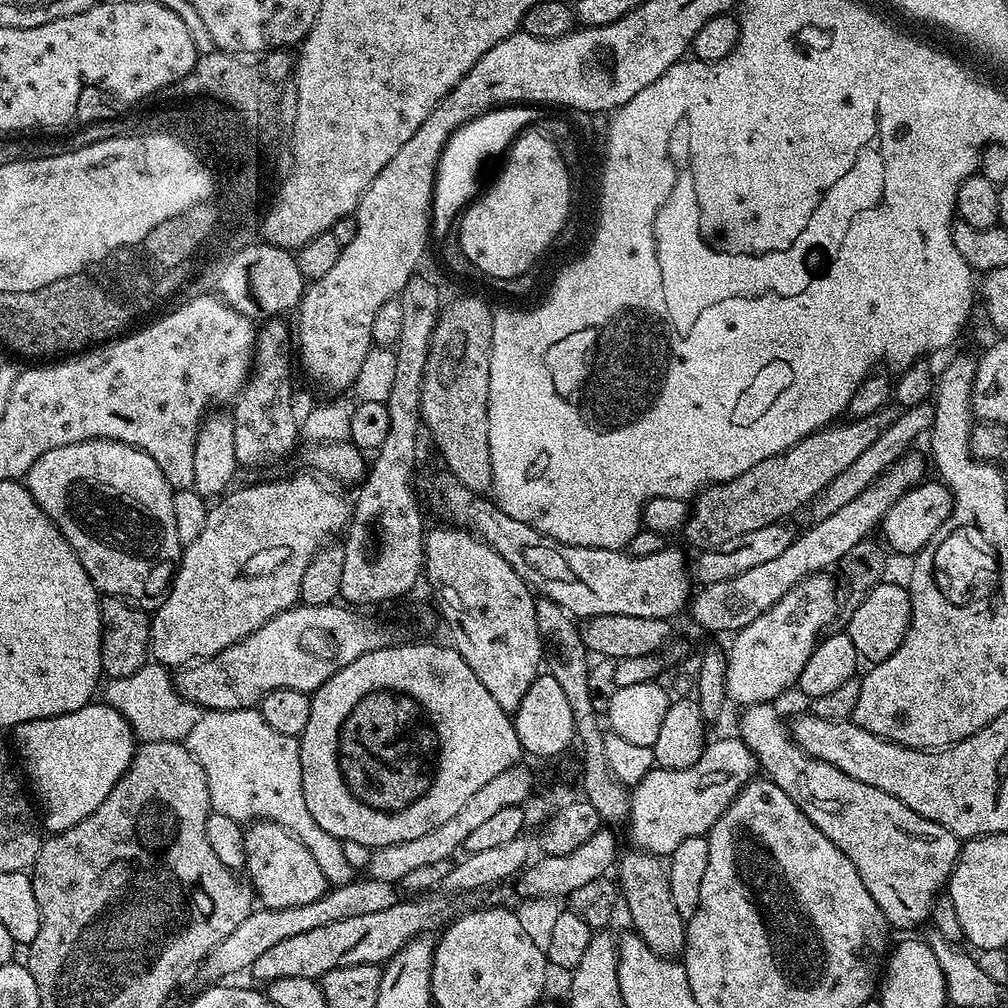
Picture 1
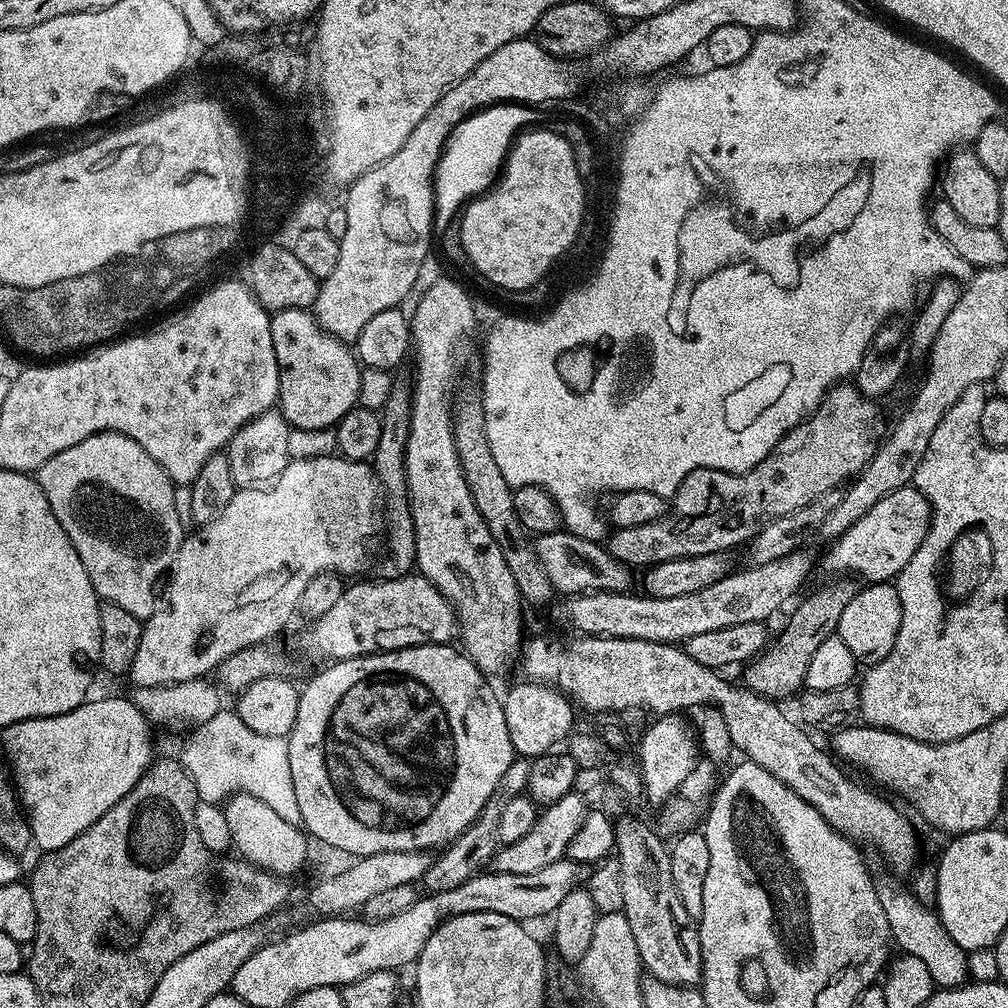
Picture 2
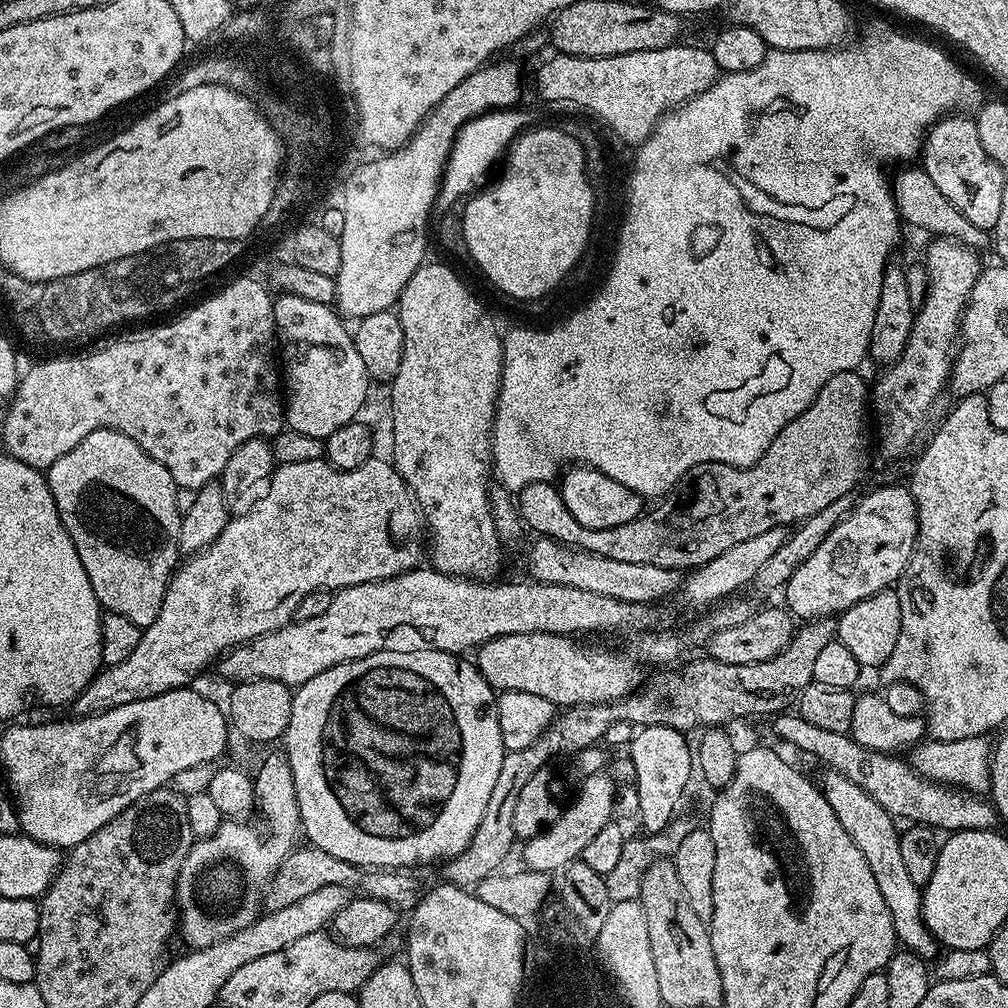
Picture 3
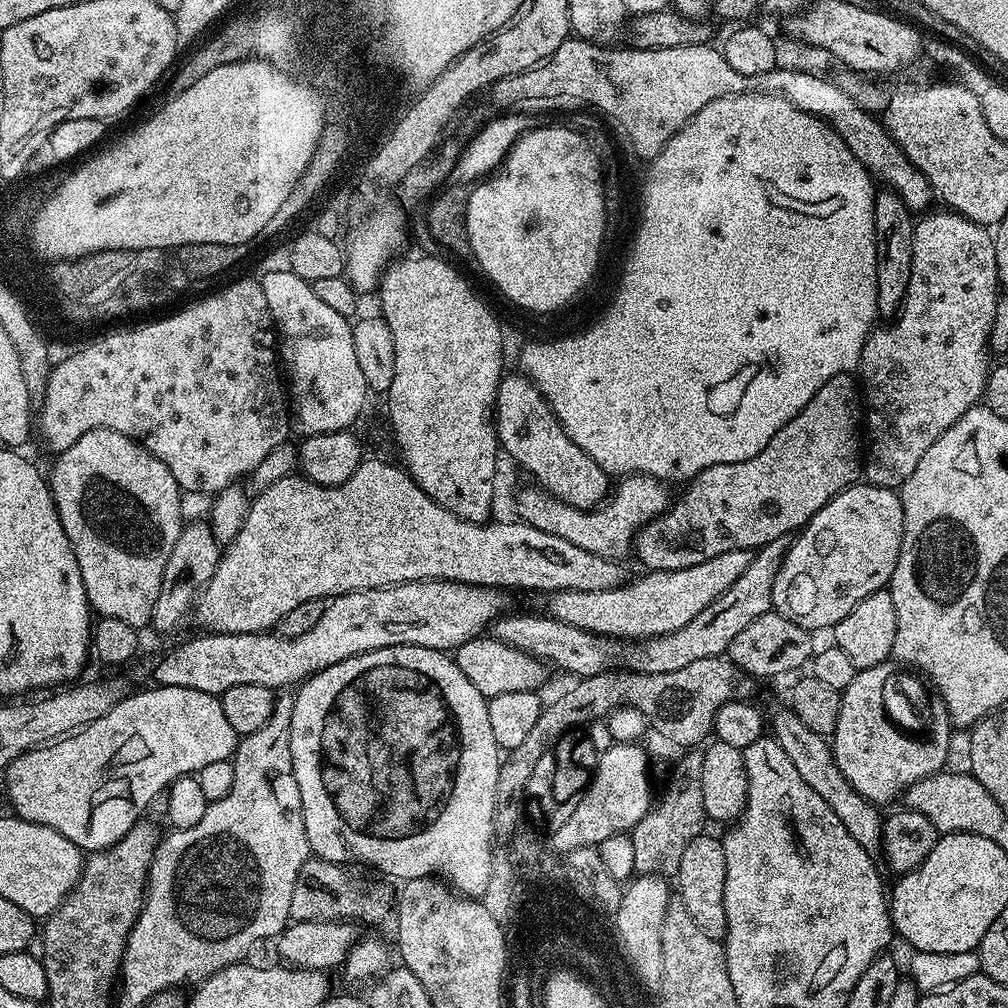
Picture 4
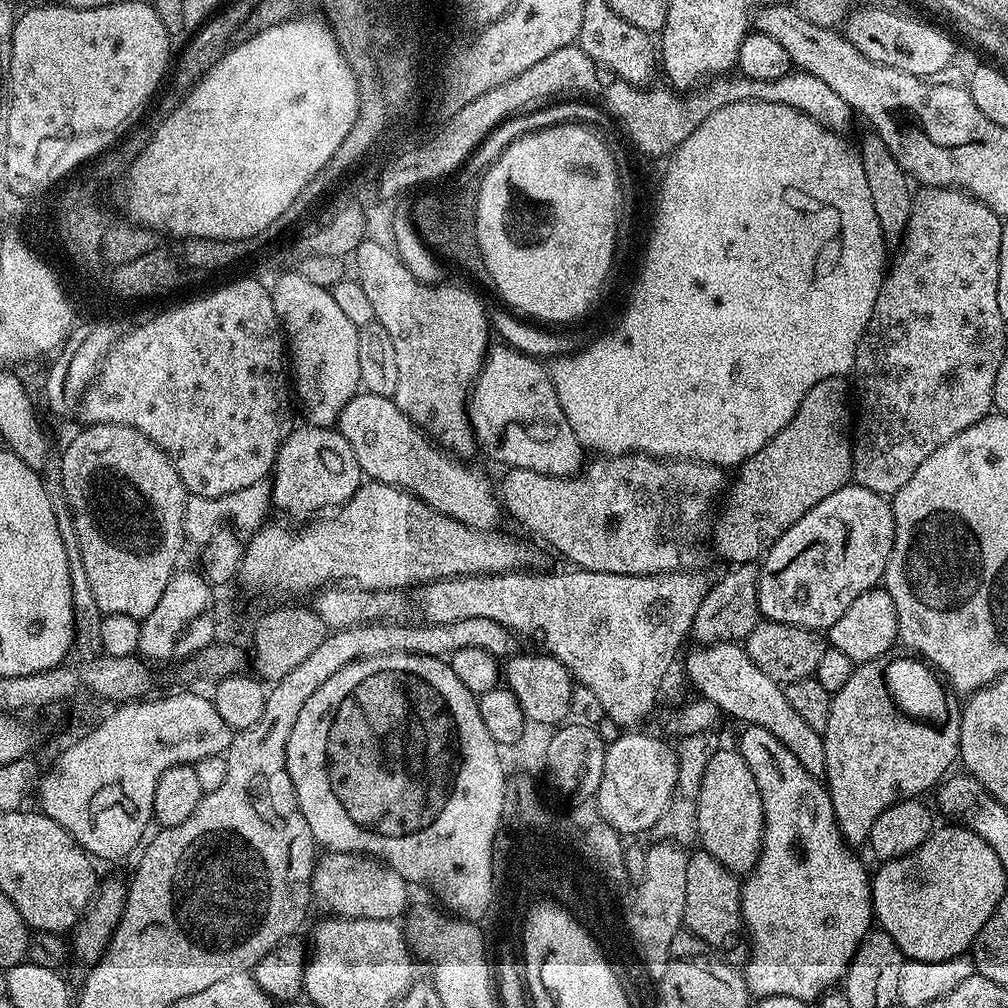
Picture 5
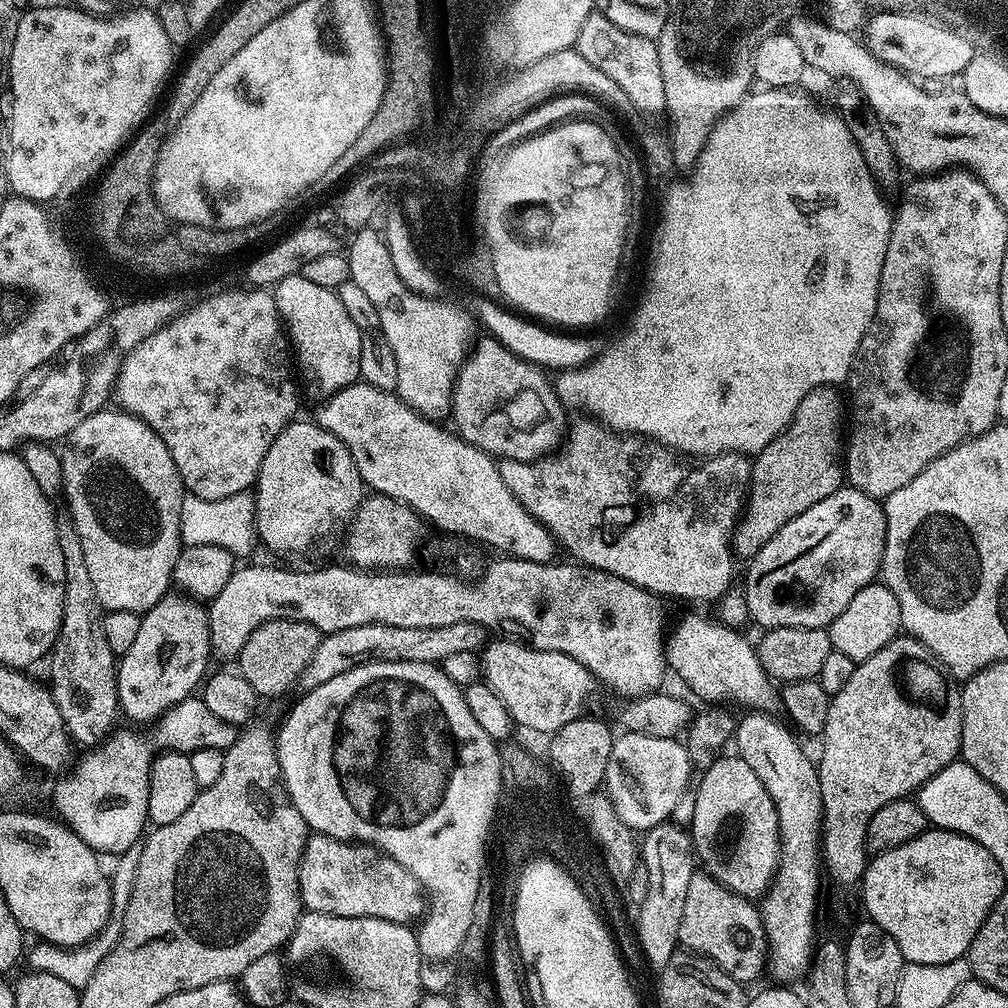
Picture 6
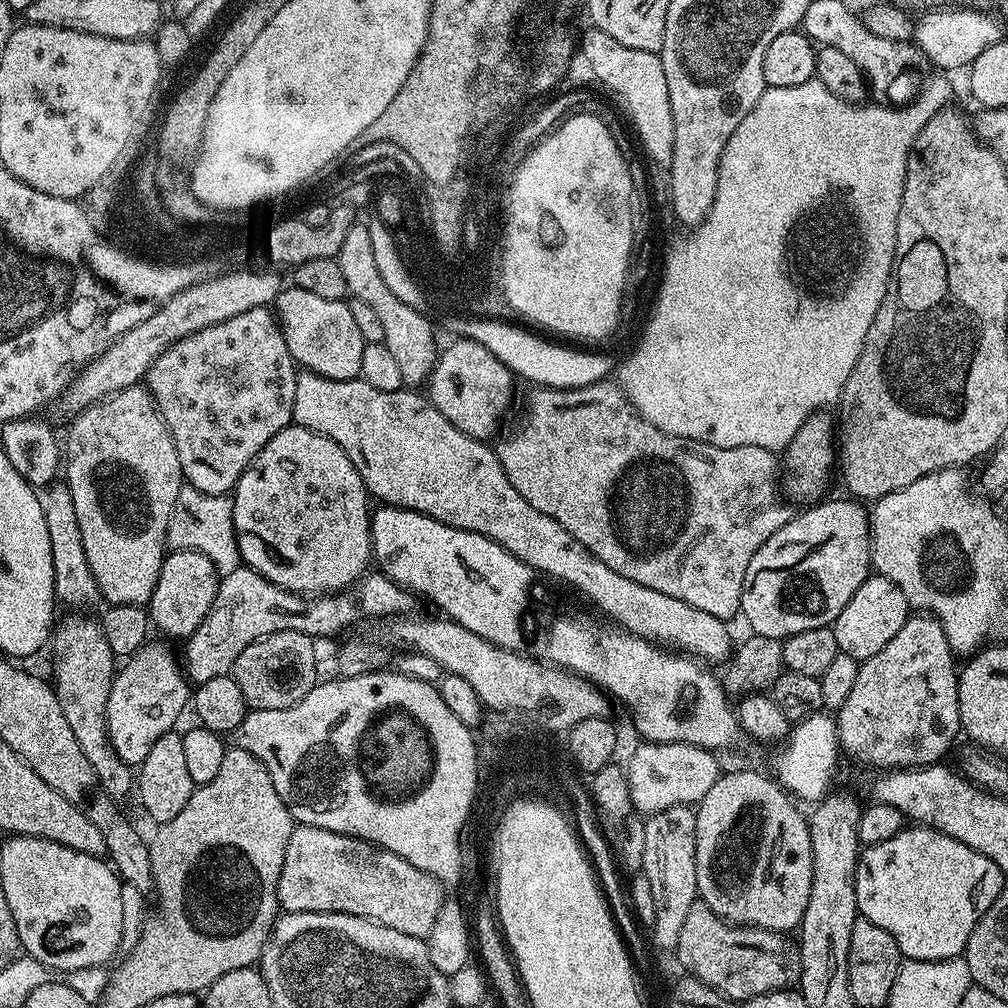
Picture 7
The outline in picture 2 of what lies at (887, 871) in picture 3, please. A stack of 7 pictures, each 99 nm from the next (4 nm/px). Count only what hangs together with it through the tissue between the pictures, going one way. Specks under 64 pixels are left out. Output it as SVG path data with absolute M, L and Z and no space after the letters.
M880 880L876 886L878 902L882 902L882 910L886 914L886 922L890 922L890 930L895 947L905 956L918 958L930 970L930 978L937 989L959 988L969 979L968 953L950 934L946 934L946 926L942 926L939 916L933 909L922 906L918 898L907 887L899 888L892 880Z

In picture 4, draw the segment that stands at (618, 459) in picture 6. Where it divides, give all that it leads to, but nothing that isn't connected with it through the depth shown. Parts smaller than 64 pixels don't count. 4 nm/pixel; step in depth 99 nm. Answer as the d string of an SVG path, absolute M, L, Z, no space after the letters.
M633 474L623 477L617 484L620 485L617 488L615 485L614 491L603 504L587 510L570 506L539 486L524 488L516 496L516 512L520 515L517 517L538 530L558 534L558 538L566 538L566 542L582 546L582 550L588 550L590 554L620 562L627 552L629 555L633 551L640 529L669 507L670 495L664 489L667 488L665 481L656 480L652 476Z

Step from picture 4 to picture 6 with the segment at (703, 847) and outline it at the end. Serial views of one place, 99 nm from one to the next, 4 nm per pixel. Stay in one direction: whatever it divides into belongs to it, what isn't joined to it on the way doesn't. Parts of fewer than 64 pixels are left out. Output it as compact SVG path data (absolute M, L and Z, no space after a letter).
M703 870L693 871L692 877L690 878L690 886L686 889L686 902L682 906L682 922L678 926L678 944L681 949L689 948L689 953L695 954L697 957L711 960L712 963L717 964L723 972L726 973L730 978L734 978L738 983L743 984L745 986L751 985L751 980L756 980L760 975L764 972L764 967L767 969L770 964L770 947L768 942L768 935L764 932L764 917L762 915L761 909L759 907L756 908L751 899L748 899L744 896L738 896L733 892L729 891L728 888L722 886L717 883L712 876L708 875L707 872Z

